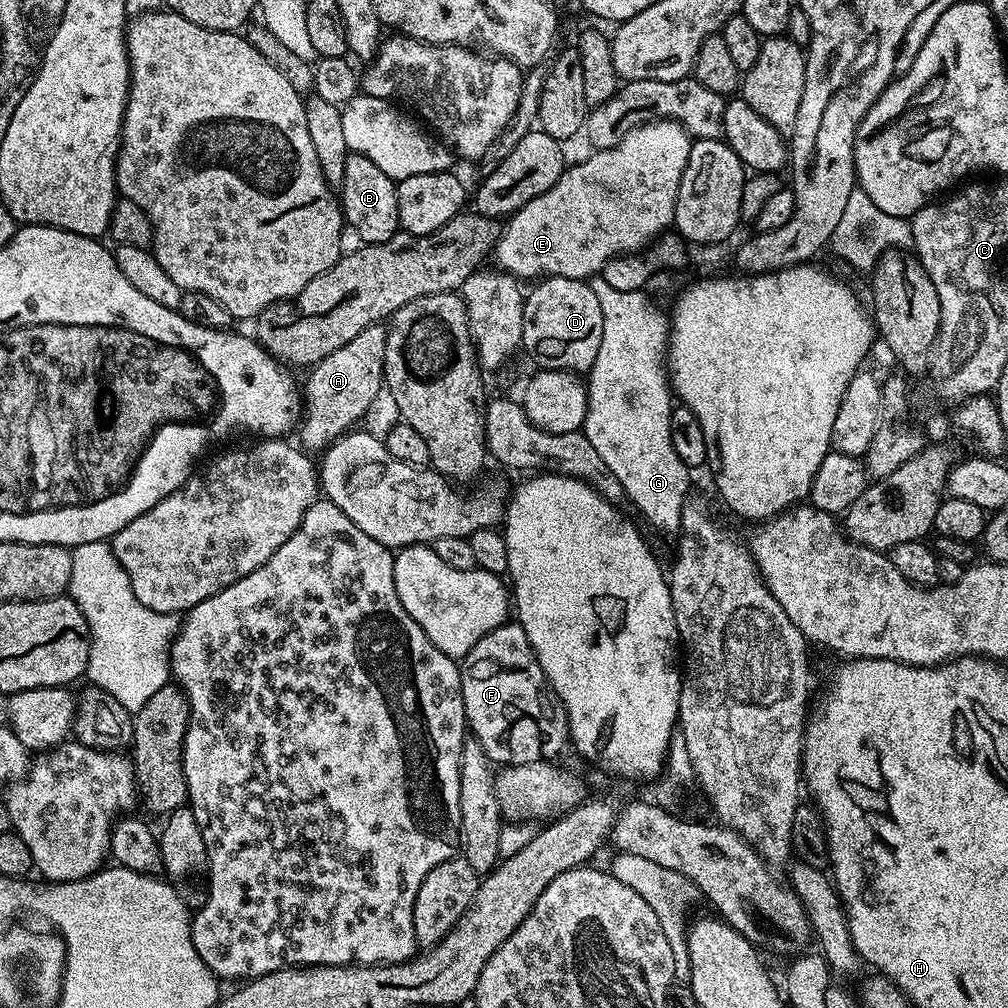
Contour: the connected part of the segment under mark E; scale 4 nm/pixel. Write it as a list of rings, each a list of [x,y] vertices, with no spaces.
[[[649,119],[634,131],[627,132],[622,138],[622,142],[615,144],[613,148],[602,148],[593,151],[591,153],[593,156],[589,160],[584,160],[581,164],[574,165],[573,168],[572,165],[565,167],[563,174],[558,178],[558,182],[554,182],[554,186],[550,186],[550,190],[538,194],[538,198],[526,202],[526,206],[522,206],[517,212],[513,212],[511,216],[507,217],[500,233],[500,241],[494,249],[494,259],[496,258],[497,262],[500,263],[497,265],[503,271],[517,278],[525,278],[524,276],[536,276],[535,278],[565,276],[575,280],[588,280],[600,274],[603,267],[606,266],[606,262],[610,262],[614,257],[623,256],[625,253],[639,253],[645,246],[652,244],[676,219],[678,190],[682,182],[682,174],[686,170],[686,162],[690,158],[693,143],[693,137],[689,136],[688,131],[684,129],[684,125],[679,120]]]

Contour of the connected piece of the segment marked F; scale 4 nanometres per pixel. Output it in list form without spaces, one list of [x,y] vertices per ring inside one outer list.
[[[506,622],[490,630],[490,634],[483,636],[474,650],[470,650],[470,654],[462,657],[460,685],[467,731],[480,743],[482,750],[486,750],[493,765],[533,764],[545,758],[556,758],[564,744],[566,748],[569,743],[566,710],[552,693],[546,674],[530,646],[530,638],[526,638],[526,630],[522,630],[518,622]]]

